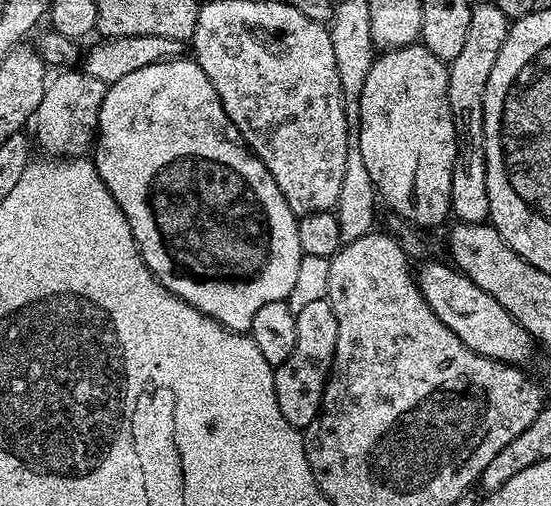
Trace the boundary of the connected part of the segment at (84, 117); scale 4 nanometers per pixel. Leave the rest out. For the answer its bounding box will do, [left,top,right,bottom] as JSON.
[35,68,107,158]

